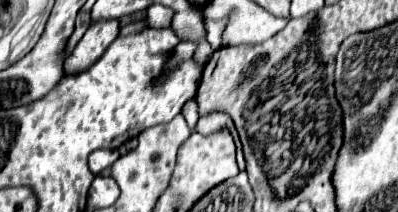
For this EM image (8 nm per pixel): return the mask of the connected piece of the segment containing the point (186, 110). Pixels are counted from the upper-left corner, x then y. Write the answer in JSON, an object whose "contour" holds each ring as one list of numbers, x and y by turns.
{"contour":[[195,99,188,100,183,108,182,113,185,117,185,120,192,130,192,132,195,131,195,126,197,124,197,121,199,119,199,113,198,113,198,105,195,102]]}

